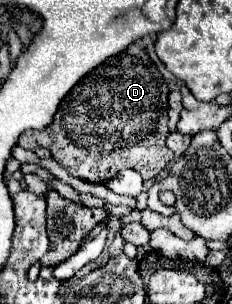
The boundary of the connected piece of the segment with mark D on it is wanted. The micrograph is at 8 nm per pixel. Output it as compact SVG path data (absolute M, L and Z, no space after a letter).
M130 44L124 52L108 58L104 64L88 72L60 102L54 120L42 130L26 130L20 134L18 144L26 150L30 146L46 146L52 152L52 158L68 170L70 176L76 176L86 182L104 184L114 178L120 170L132 168L142 174L144 180L158 178L172 160L172 152L164 144L168 136L168 86L146 50L138 44Z

